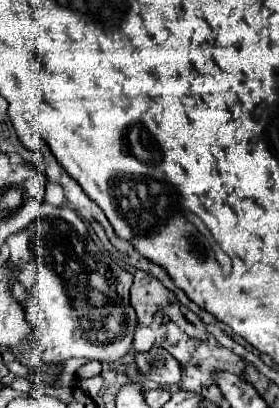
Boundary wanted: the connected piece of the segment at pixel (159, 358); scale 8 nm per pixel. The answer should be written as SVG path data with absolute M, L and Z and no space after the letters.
M153 346L149 352L135 356L137 372L155 384L175 384L181 376L179 362L163 348Z

